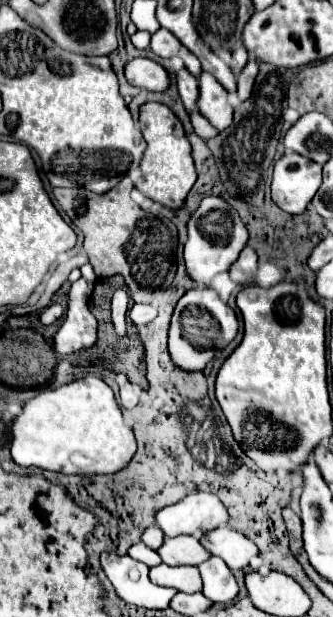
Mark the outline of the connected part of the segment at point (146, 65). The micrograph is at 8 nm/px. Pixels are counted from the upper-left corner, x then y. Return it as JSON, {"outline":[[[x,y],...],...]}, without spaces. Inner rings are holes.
{"outline":[[[147,57],[131,59],[125,67],[125,77],[131,85],[147,91],[163,91],[169,85],[169,73],[157,61]]]}

